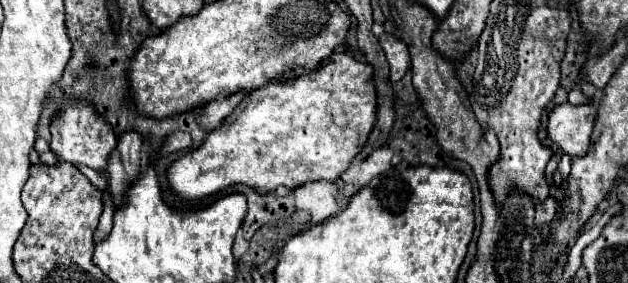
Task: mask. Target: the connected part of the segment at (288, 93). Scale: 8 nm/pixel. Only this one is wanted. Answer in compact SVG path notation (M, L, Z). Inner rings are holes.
M337 53L337 61L329 57L319 63L319 67L287 85L267 85L251 91L217 129L207 133L199 149L189 151L169 165L169 189L181 201L201 201L239 183L255 189L259 195L267 195L279 185L295 189L309 181L335 181L363 149L375 123L375 105L371 65L357 61L347 53Z

